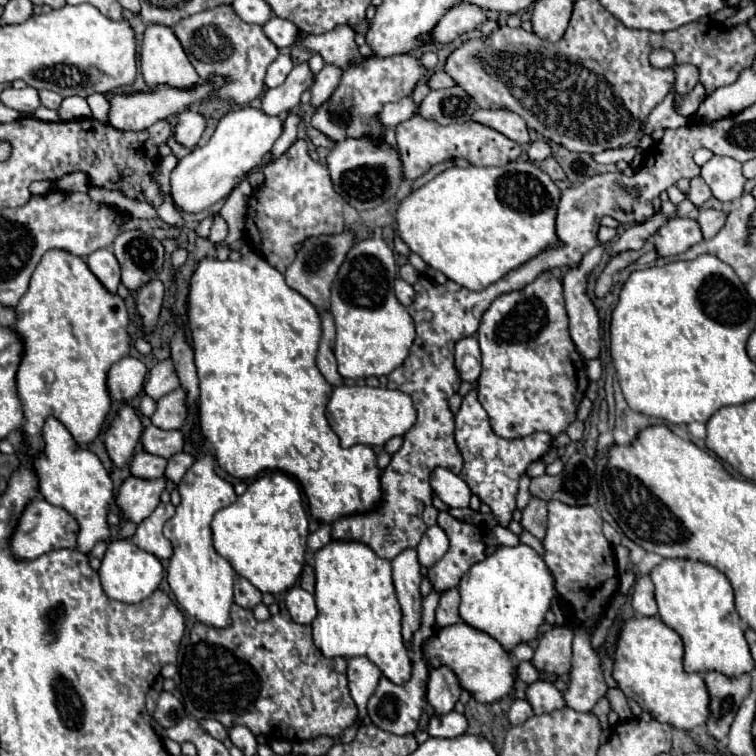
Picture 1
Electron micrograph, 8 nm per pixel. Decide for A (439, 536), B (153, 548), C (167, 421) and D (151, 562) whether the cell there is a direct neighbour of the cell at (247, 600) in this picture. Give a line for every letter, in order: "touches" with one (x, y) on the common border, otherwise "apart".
A: apart
B: apart
C: apart
D: apart

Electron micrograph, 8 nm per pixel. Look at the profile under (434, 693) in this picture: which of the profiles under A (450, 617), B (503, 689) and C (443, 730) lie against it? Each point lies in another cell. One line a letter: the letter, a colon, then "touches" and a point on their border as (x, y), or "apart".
A: apart
B: touches (452, 671)
C: touches (443, 713)

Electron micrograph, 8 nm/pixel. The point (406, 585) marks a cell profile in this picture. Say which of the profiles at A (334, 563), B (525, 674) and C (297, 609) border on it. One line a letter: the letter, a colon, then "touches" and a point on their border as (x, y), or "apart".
A: touches (400, 608)
B: apart
C: apart

